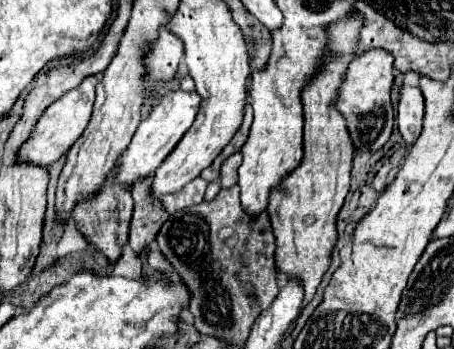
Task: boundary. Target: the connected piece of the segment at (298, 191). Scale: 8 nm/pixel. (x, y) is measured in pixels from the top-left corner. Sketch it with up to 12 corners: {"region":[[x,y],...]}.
{"region":[[361,17],[301,95],[305,157],[271,193],[277,273],[303,305],[331,265],[353,143],[333,109]]}

